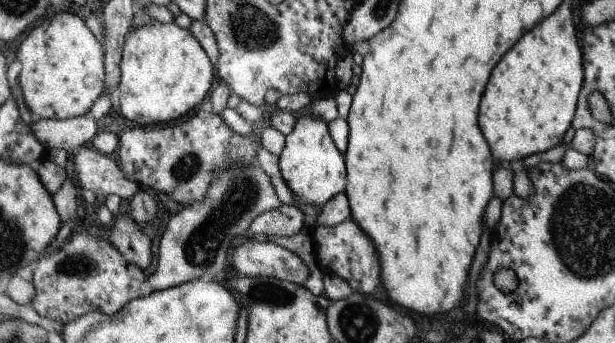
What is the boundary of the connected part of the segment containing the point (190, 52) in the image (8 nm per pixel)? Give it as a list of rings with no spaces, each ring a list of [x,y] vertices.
[[[157,20],[149,25],[130,28],[122,47],[120,94],[117,99],[122,115],[129,121],[141,123],[143,126],[153,126],[179,119],[205,99],[205,95],[212,91],[211,85],[213,85],[213,65],[203,47],[199,45],[199,41],[191,35],[191,31],[187,31],[187,28],[181,29],[174,21],[161,23]]]

